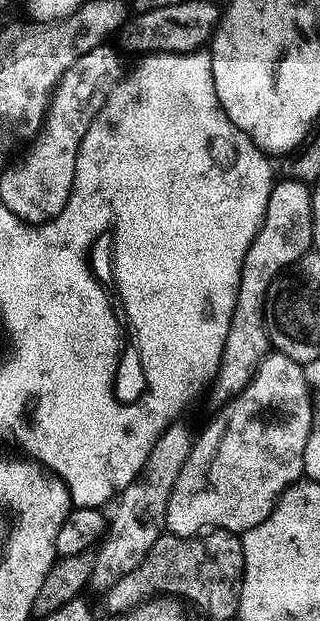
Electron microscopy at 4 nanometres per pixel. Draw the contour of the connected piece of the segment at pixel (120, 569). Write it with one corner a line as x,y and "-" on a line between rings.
184,421
172,423
155,441
151,453
147,453
147,461
143,461
143,469
116,496
117,508
113,511
113,519
108,520
107,534
100,540
98,551
93,558
93,572
89,582
101,591
108,590
131,569
135,569
151,553
151,545
166,534
167,501
171,501
171,489
175,489
175,477
179,477
179,469
187,465
187,457
191,457
191,449
195,431

